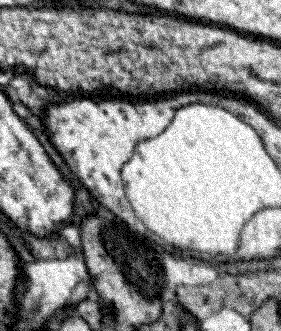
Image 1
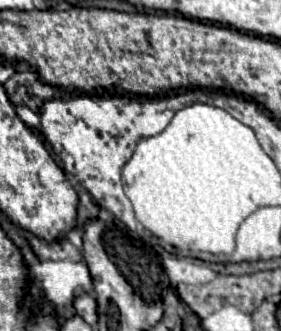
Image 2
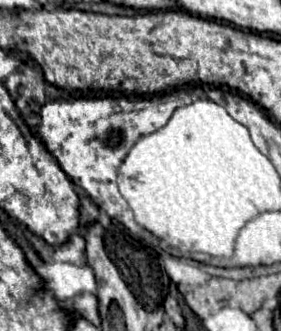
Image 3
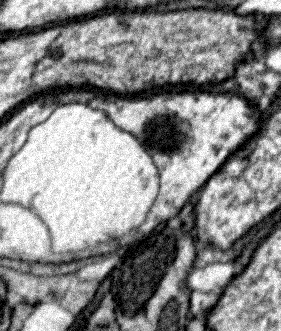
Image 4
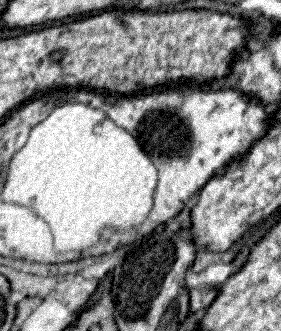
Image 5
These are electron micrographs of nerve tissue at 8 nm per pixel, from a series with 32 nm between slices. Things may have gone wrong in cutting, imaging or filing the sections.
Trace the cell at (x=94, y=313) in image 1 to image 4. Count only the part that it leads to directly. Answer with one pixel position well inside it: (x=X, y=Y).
(x=198, y=302)

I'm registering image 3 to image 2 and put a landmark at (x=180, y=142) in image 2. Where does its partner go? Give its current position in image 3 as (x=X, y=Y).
(x=180, y=140)

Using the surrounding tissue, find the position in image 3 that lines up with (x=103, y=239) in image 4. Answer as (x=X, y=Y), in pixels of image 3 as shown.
(x=176, y=240)

